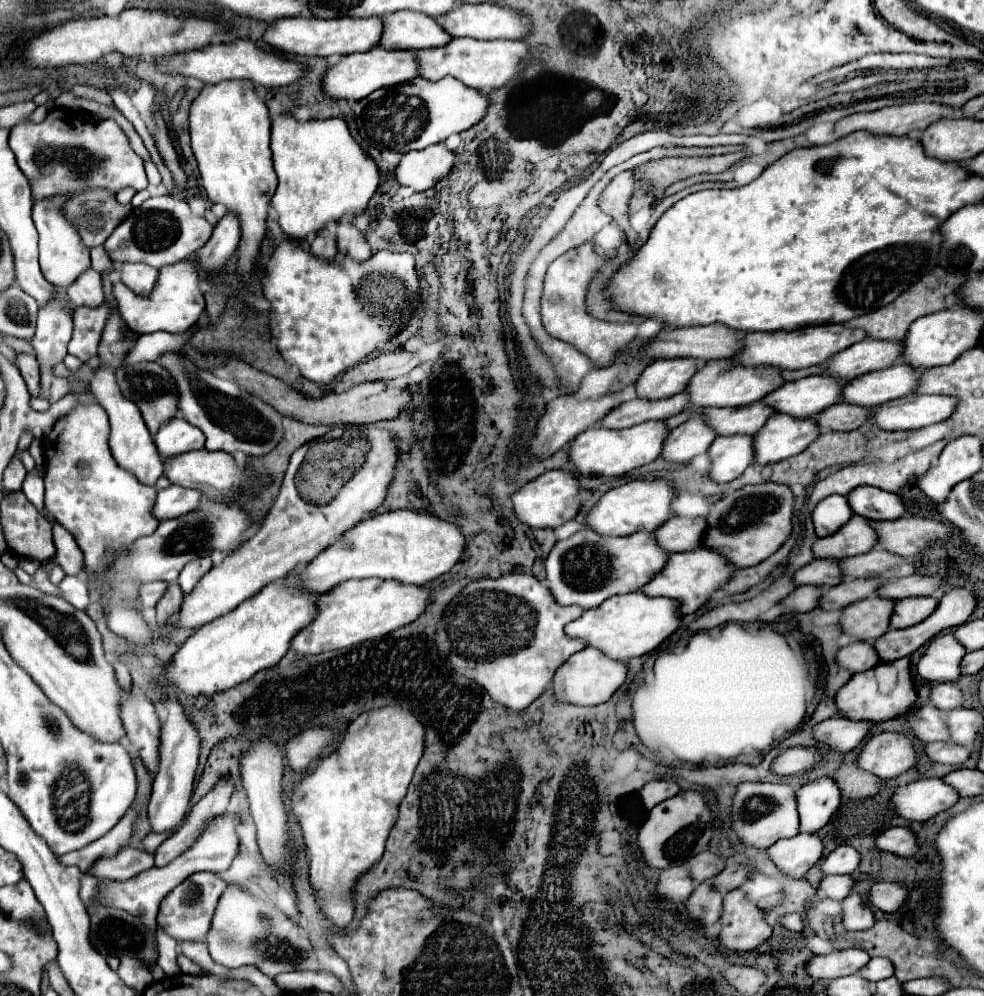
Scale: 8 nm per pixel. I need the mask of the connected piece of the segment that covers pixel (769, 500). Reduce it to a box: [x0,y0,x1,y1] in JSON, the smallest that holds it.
[704,481,794,567]

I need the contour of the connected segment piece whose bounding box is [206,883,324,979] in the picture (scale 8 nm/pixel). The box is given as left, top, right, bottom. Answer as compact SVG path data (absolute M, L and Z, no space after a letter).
M230 883L220 897L206 941L210 957L228 969L254 965L272 979L286 971L324 971L310 939L302 937L298 925L286 915L272 911L260 897L240 883Z

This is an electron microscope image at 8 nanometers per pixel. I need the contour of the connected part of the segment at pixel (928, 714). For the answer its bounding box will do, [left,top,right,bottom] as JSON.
[910,705,948,743]

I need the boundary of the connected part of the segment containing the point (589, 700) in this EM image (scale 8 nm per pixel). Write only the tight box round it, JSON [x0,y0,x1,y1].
[552,647,628,705]

